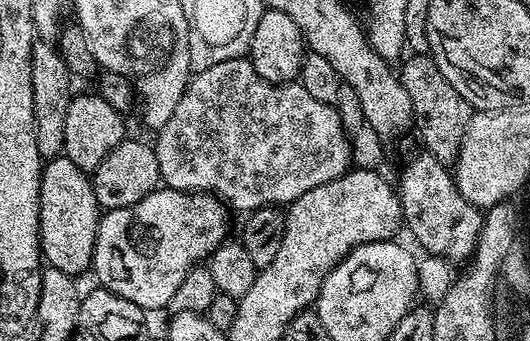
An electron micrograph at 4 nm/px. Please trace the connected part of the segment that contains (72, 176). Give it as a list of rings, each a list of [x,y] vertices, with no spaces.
[[[63,154],[43,165],[40,174],[40,254],[43,263],[54,270],[62,270],[62,274],[73,278],[79,277],[79,272],[88,272],[94,258],[94,246],[102,209],[98,198],[94,198],[94,186],[89,173],[78,170],[70,158]]]

